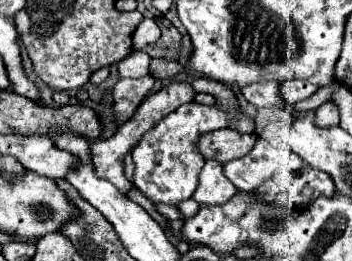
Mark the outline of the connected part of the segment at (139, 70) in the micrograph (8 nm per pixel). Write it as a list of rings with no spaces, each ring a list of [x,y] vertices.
[[[144,51],[130,53],[126,59],[118,63],[118,71],[120,71],[120,77],[140,79],[150,73],[150,55],[146,55]]]

